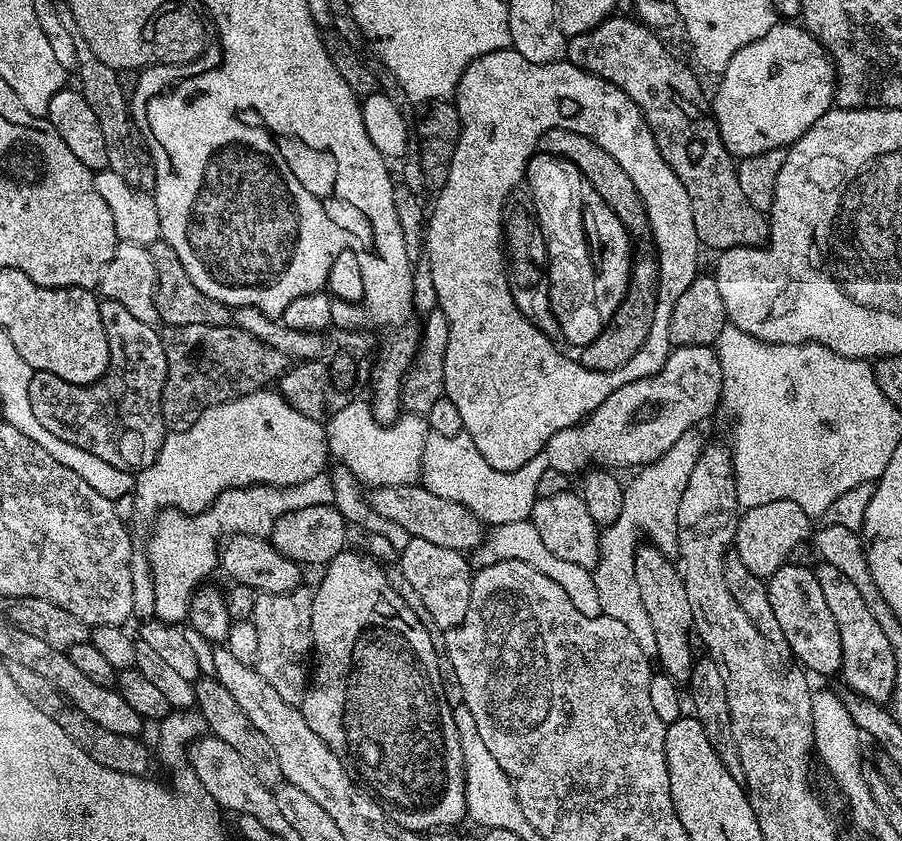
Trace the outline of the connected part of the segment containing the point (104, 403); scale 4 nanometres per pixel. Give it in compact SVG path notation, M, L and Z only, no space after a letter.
M100 300L100 317L108 343L108 369L104 371L104 377L93 384L71 384L58 378L58 374L33 371L30 378L30 406L39 420L60 424L61 433L67 434L75 443L87 446L94 455L102 458L102 462L115 468L139 470L150 466L154 458L158 458L158 450L162 450L166 435L160 413L160 399L166 382L164 341L153 325L134 318L134 314L113 300Z

